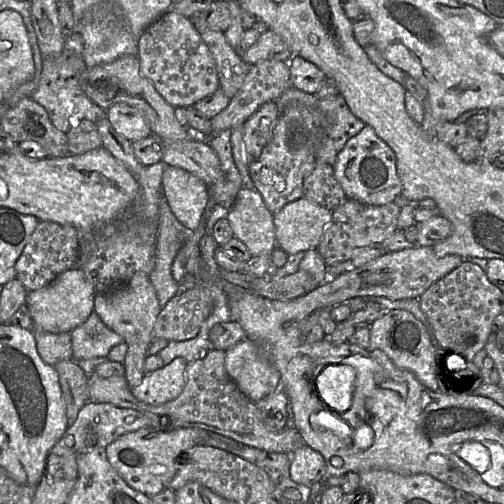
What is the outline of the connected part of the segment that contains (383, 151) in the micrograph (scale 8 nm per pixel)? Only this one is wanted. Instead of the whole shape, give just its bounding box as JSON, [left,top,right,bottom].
[334,125,402,206]

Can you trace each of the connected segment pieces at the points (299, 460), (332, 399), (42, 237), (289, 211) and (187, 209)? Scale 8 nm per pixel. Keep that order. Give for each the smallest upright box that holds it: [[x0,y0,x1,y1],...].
[[290,444,325,487],[315,364,355,413],[15,222,80,292],[274,197,333,255],[162,165,209,230]]

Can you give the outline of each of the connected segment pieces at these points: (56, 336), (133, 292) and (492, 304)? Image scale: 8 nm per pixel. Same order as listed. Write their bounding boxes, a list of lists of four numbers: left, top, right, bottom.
[[33,327,72,366],[94,273,160,388],[419,260,502,362]]

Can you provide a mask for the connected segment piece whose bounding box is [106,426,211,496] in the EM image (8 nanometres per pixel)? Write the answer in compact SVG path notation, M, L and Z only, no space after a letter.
M148 426L118 437L106 447L106 454L111 466L131 488L147 496L154 496L167 489L180 469L180 455L201 445L210 432L200 428L180 428L163 432Z

